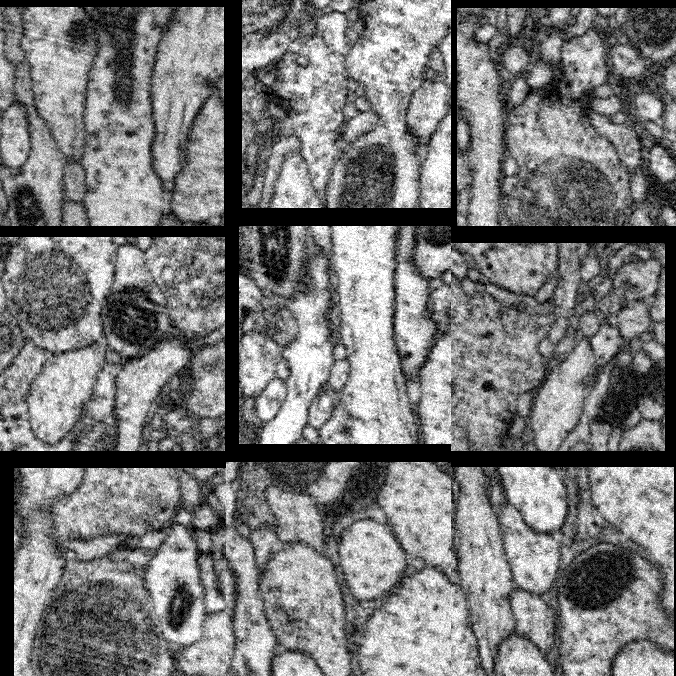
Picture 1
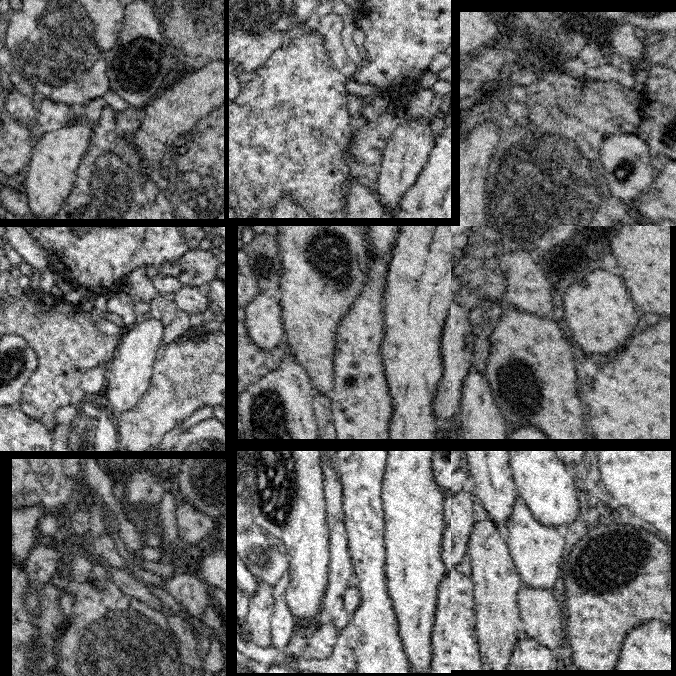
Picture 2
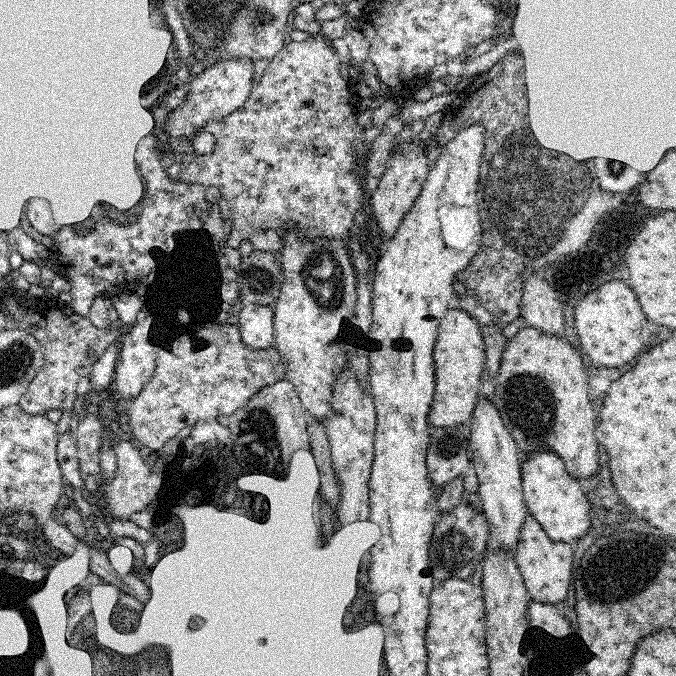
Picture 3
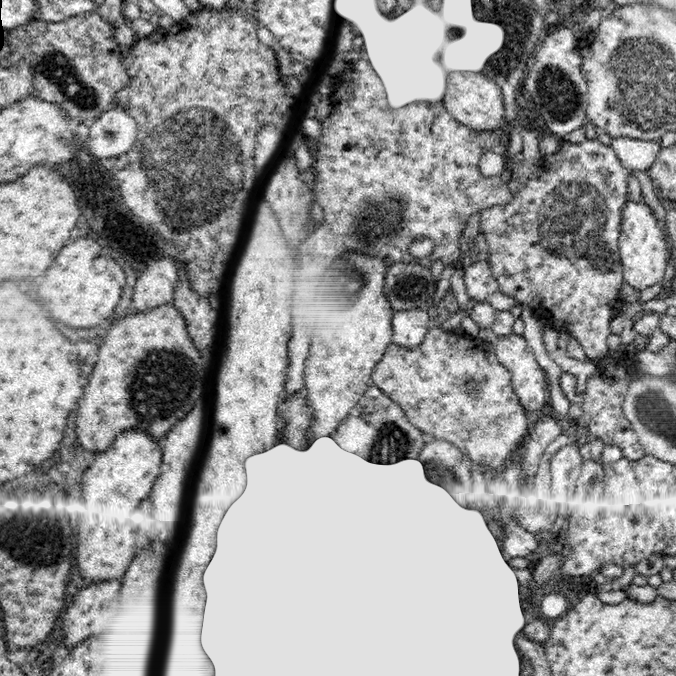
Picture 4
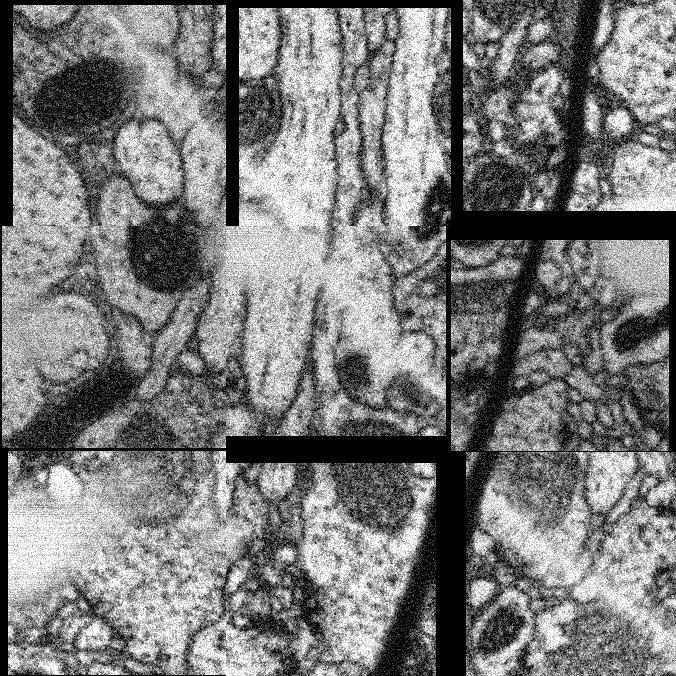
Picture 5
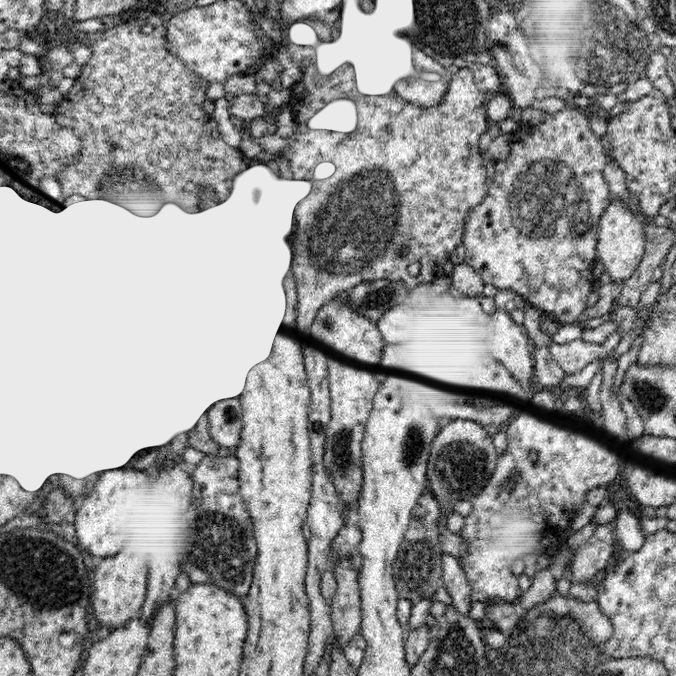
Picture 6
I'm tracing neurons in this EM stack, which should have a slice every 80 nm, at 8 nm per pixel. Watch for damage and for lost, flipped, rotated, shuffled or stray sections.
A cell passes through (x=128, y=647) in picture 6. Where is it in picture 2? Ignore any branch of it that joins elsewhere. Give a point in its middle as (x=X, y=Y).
(x=542, y=615)

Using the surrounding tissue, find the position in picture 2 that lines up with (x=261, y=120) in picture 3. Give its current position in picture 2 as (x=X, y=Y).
(x=264, y=112)

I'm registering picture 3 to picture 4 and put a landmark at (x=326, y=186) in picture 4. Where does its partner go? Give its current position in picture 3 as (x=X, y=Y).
(x=360, y=193)

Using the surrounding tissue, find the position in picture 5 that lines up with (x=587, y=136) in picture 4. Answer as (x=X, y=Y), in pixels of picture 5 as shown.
(x=546, y=590)

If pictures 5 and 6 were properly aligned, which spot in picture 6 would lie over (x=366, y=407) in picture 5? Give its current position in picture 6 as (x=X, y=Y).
(x=343, y=280)

